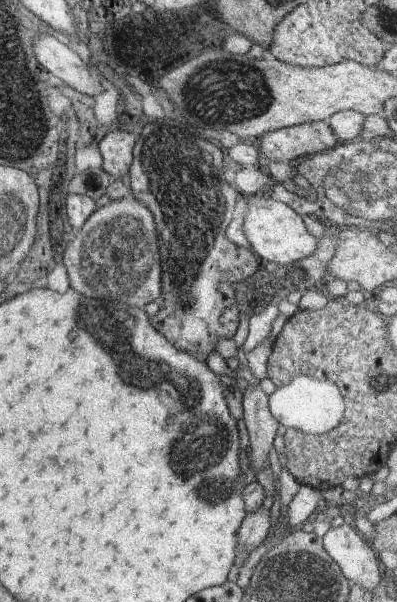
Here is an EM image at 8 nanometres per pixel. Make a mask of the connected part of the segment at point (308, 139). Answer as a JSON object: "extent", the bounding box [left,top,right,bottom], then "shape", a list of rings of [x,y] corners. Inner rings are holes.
{"extent":[260,121,341,164],"shape":[[[317,121],[282,128],[264,134],[263,139],[260,143],[262,150],[261,157],[266,156],[266,161],[281,161],[295,164],[296,162],[302,160],[303,158],[308,157],[309,155],[314,155],[320,152],[325,152],[325,150],[329,150],[330,148],[335,148],[335,146],[339,145],[341,141],[339,138],[337,138],[335,132],[333,132],[331,126],[329,126],[329,123],[327,121]]]}

